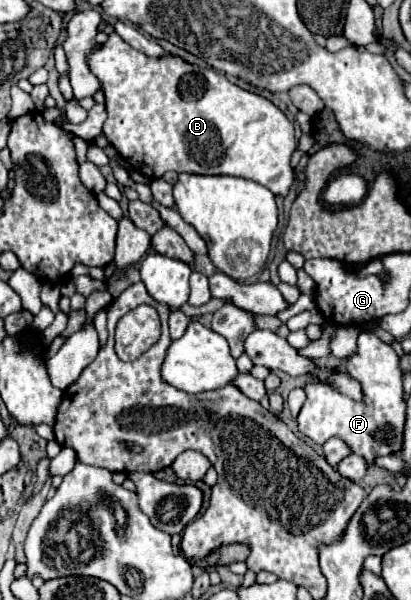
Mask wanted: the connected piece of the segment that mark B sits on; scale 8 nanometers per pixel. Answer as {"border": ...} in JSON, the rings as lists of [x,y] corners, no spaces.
{"border":[[[112,33],[108,37],[106,43],[102,45],[96,45],[94,51],[90,53],[90,57],[86,59],[90,71],[98,77],[98,81],[102,83],[102,91],[106,95],[106,111],[108,111],[108,119],[104,121],[104,137],[108,139],[110,145],[114,145],[114,149],[120,153],[120,157],[124,157],[126,161],[130,161],[130,165],[140,171],[144,177],[148,179],[160,179],[164,173],[168,171],[176,171],[176,173],[190,173],[190,175],[236,175],[236,177],[244,177],[244,179],[250,179],[250,181],[256,181],[264,187],[268,187],[274,195],[286,195],[294,183],[294,169],[290,167],[290,157],[296,149],[296,137],[294,137],[294,125],[292,121],[288,121],[288,117],[274,105],[270,103],[268,99],[256,95],[256,93],[250,93],[250,91],[244,91],[240,89],[238,85],[230,83],[224,75],[216,73],[214,69],[210,67],[198,67],[198,65],[190,65],[186,63],[182,57],[178,55],[164,55],[164,57],[148,57],[146,53],[142,51],[136,51],[132,47],[128,47],[128,43],[124,43],[116,33]]]}

